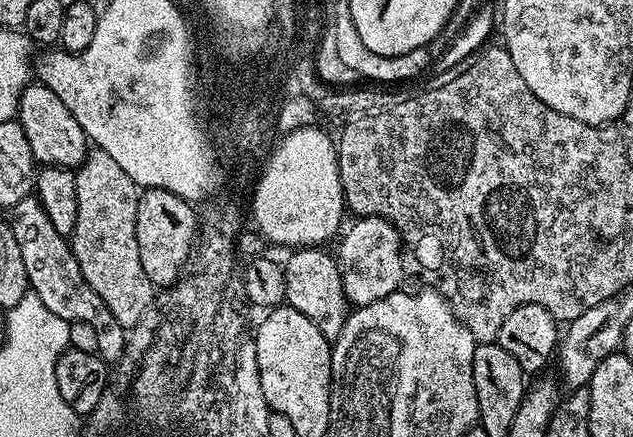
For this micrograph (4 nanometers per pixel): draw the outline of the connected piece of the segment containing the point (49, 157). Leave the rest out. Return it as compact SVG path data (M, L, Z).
M41 82L26 85L22 97L18 99L16 119L22 125L28 146L32 146L32 154L39 165L74 170L86 161L88 141L80 122L72 118L72 110L68 110L68 106L64 106L64 102L60 102L60 98L48 90L48 86Z

